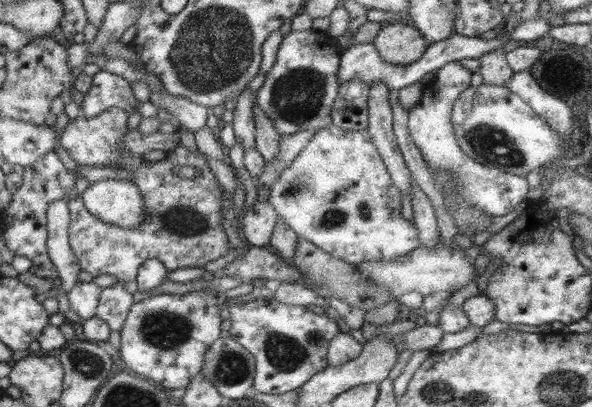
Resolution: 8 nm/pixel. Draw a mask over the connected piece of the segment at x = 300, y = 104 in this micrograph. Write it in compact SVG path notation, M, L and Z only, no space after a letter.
M311 29L283 34L273 66L264 73L263 84L254 92L254 102L273 123L279 135L319 130L331 124L329 112L337 96L338 45L335 38Z

